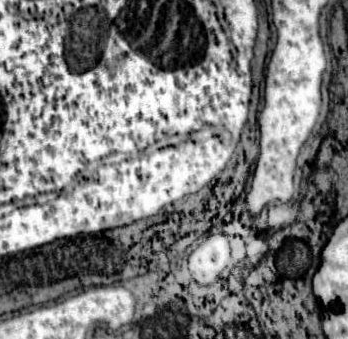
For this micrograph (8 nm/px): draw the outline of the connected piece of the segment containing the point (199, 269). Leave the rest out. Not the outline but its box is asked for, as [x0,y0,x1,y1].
[189,234,229,284]

